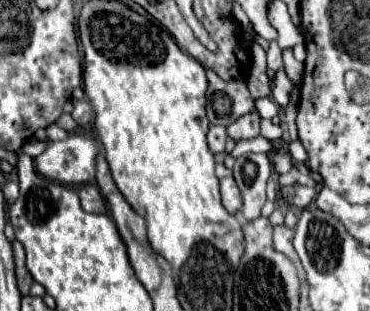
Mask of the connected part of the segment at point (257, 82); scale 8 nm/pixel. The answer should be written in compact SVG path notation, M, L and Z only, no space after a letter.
M257 42L251 44L251 60L253 60L253 66L251 66L251 72L247 76L247 88L255 98L269 96L271 94L271 82L265 74L265 68L267 68L265 66L265 50Z

